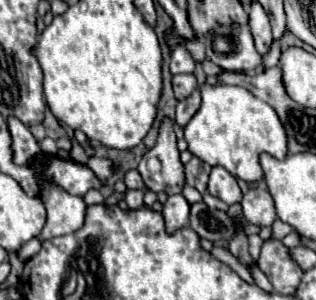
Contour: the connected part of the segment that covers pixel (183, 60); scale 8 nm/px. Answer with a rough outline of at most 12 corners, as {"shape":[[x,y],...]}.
{"shape":[[184,46],[174,48],[170,72],[192,74],[194,60]]}

